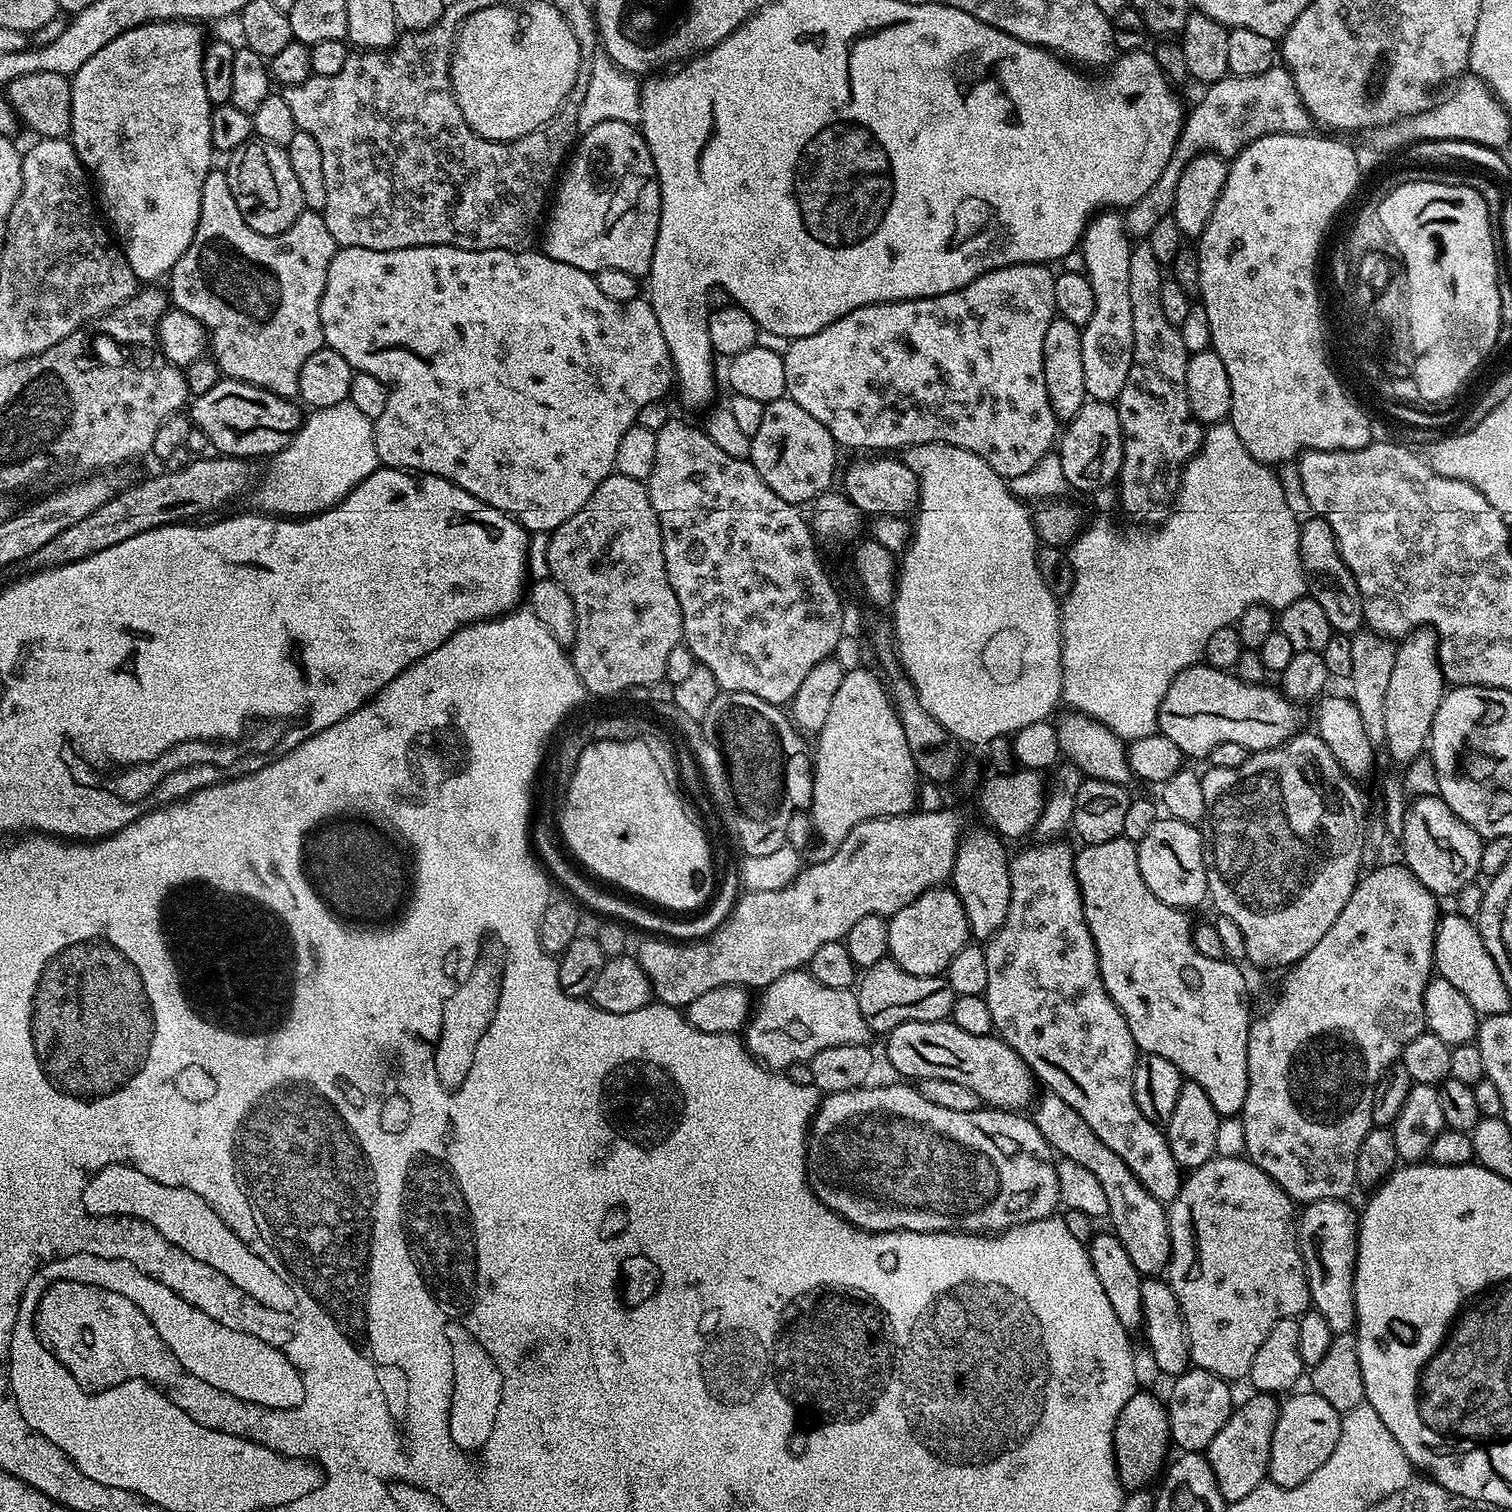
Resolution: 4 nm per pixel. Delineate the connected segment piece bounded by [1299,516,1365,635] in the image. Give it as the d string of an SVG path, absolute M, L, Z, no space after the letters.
M1312 516L1301 523L1299 553L1306 572L1308 594L1325 611L1330 626L1339 635L1353 635L1365 623L1364 603L1354 576L1341 558L1337 539L1330 524L1320 517Z

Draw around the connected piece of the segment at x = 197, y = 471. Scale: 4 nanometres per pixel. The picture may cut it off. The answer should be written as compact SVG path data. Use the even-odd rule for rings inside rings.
M223 454L213 455L213 460L209 458L192 458L189 464L181 466L177 472L164 472L161 476L152 476L149 480L144 480L141 484L136 484L133 488L117 491L111 500L106 501L94 514L86 514L82 522L66 526L62 534L54 534L46 546L34 550L26 561L27 567L32 570L42 568L57 568L66 566L70 562L78 562L90 554L98 554L98 550L106 550L110 546L118 546L118 542L126 542L126 538L134 538L134 534L142 534L146 530L160 528L163 524L178 524L191 521L193 518L200 518L203 512L212 512L215 508L220 508L223 504L228 504L244 487L248 484L248 479L252 476L252 468L247 459L239 456L226 456Z

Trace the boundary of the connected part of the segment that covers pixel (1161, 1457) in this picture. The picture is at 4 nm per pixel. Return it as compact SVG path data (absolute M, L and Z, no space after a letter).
M1138 1390L1122 1410L1117 1412L1112 1445L1115 1446L1119 1483L1127 1491L1139 1491L1148 1485L1146 1483L1161 1475L1167 1461L1166 1452L1170 1449L1168 1430L1168 1411L1165 1403L1144 1390Z

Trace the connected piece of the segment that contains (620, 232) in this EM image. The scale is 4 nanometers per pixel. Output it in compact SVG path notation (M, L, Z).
M598 122L598 126L579 137L559 177L542 232L542 251L554 258L554 262L566 262L566 266L574 266L583 272L595 274L602 270L626 270L626 274L644 278L654 258L659 225L660 179L656 176L654 158L650 158L650 150L639 127L626 122Z

